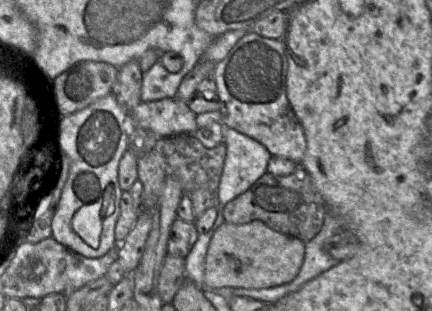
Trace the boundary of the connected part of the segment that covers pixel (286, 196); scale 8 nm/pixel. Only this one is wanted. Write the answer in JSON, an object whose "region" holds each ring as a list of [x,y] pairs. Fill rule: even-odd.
{"region":[[[297,165],[295,171],[287,176],[266,172],[247,191],[226,203],[223,208],[226,223],[247,224],[258,220],[270,229],[298,238],[304,243],[321,230],[326,213],[325,202],[301,165]]]}

